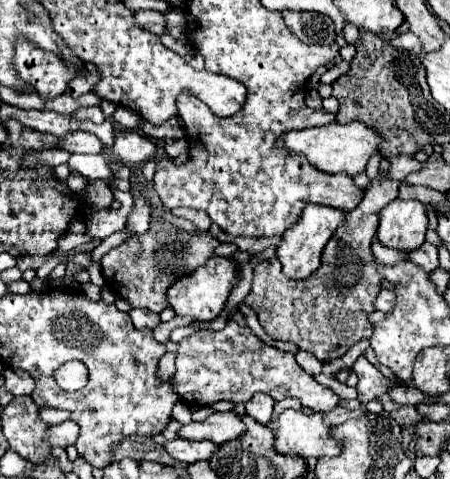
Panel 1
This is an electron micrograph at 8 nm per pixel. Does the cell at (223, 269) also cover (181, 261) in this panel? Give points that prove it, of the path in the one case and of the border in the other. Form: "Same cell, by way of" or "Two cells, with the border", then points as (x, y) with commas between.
Two cells, with the border (167, 305), (166, 291), (169, 289), (169, 286), (172, 286), (173, 282), (182, 275), (197, 269), (205, 264), (211, 256), (214, 256)

